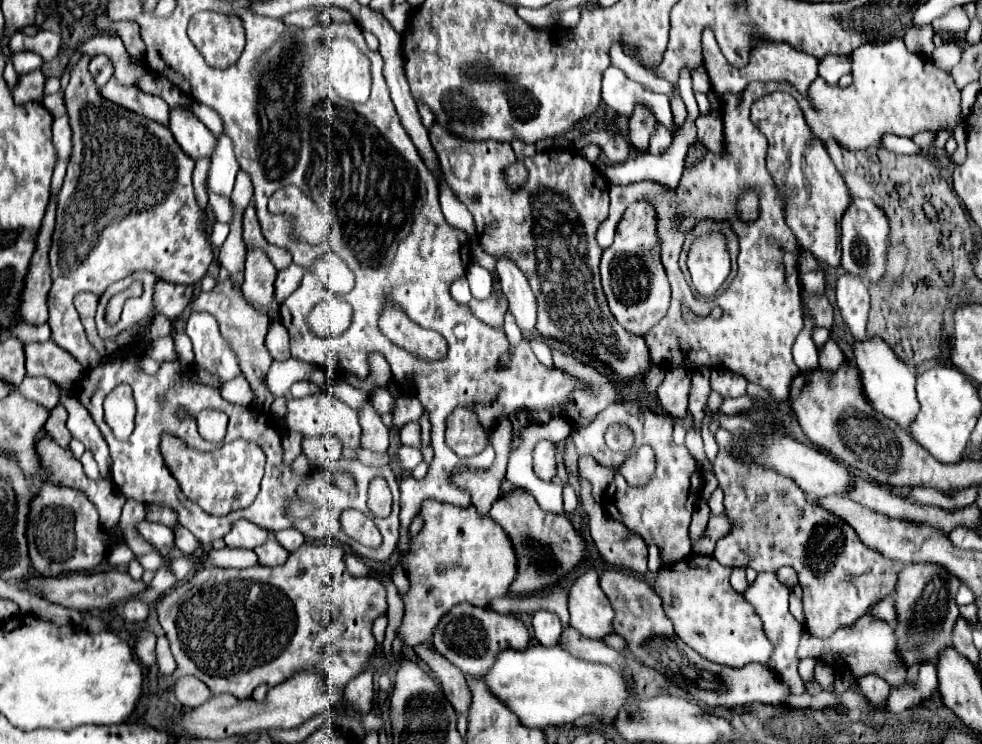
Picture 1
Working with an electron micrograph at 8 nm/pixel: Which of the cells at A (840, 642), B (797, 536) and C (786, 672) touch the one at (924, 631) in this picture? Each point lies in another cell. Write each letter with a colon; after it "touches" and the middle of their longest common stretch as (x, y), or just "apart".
A: touches (898, 651)
B: touches (896, 580)
C: apart

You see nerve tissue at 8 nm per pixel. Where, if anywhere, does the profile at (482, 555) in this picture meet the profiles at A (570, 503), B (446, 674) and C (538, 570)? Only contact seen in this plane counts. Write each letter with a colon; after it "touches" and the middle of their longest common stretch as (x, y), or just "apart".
A: apart
B: touches (421, 642)
C: touches (512, 546)

